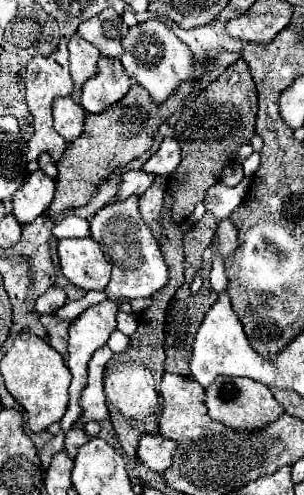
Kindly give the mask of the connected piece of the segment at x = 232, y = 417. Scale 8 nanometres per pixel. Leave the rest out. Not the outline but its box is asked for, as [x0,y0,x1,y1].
[205,376,285,432]

